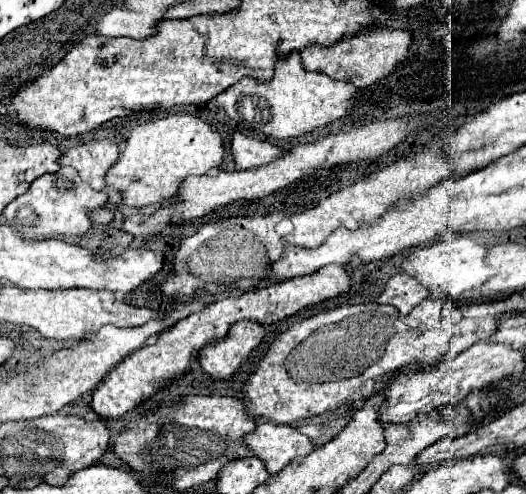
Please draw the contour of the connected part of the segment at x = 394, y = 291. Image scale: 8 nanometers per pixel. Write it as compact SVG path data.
M397 274L389 278L389 282L385 284L385 290L375 298L375 302L391 304L403 316L407 316L425 298L427 298L427 290L423 286L417 286L417 282L413 282L411 278L405 278L405 274Z

